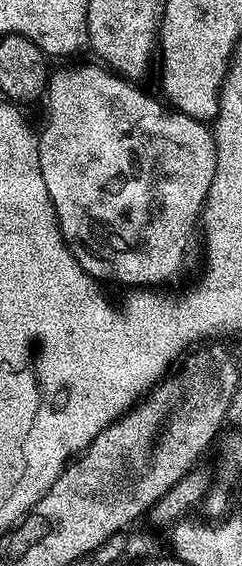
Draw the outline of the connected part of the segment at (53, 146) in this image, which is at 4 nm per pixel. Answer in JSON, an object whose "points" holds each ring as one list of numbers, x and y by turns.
{"points":[[68,65,51,74,46,86,48,97,48,122,44,130,39,130,38,140,40,150,38,159,42,167,42,179,46,179,46,191,50,191,52,206,64,236,64,244,78,259,78,263,97,282,117,281,120,285,136,285,132,287,146,287,142,285,160,285,171,277,176,277,184,269,184,260,192,249,192,240,198,237,198,226,202,221,204,201,208,198,210,183,214,183,216,170,216,138,213,130,203,121,195,121,190,115,178,113,163,100,151,97,139,89,139,84,96,65]]}

